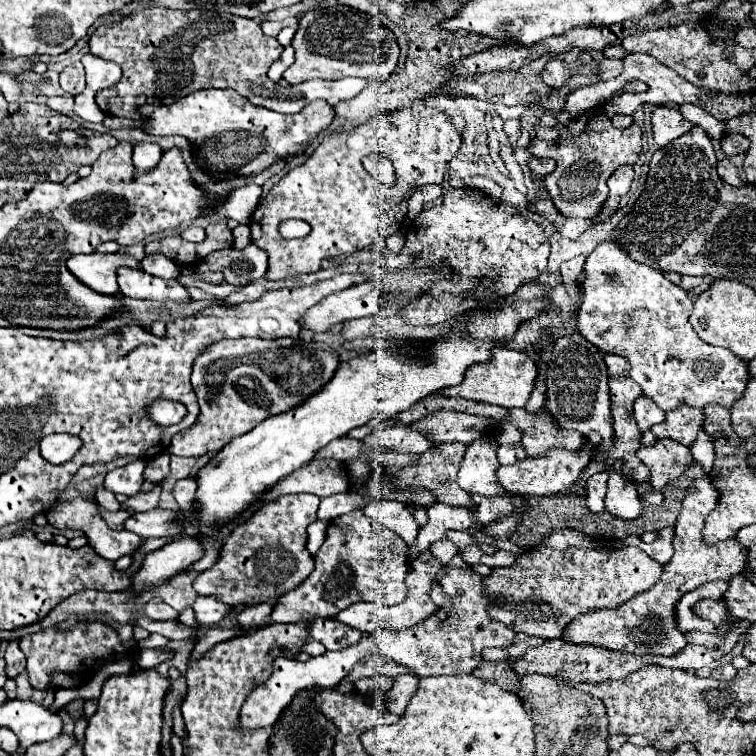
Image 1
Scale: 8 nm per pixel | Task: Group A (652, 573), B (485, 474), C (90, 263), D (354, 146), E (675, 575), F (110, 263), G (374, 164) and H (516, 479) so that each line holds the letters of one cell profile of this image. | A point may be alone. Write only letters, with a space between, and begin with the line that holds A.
A
B
C F
D
E
G
H

